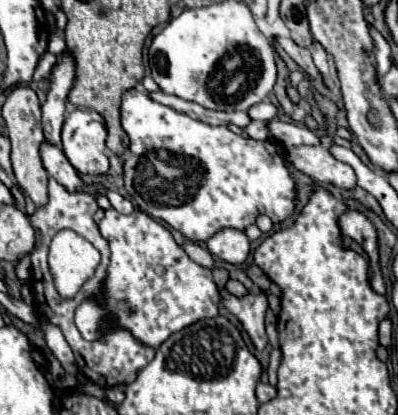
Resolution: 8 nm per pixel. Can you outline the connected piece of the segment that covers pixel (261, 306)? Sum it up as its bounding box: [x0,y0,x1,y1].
[220,291,268,349]

